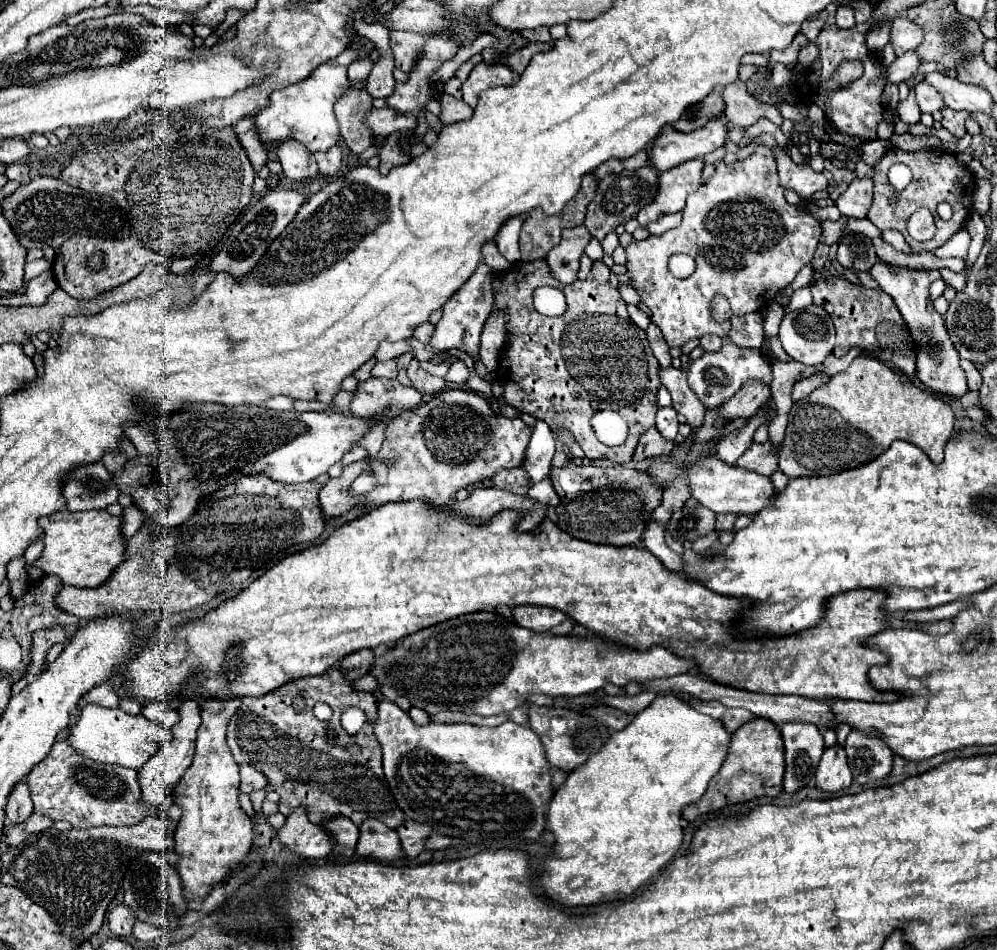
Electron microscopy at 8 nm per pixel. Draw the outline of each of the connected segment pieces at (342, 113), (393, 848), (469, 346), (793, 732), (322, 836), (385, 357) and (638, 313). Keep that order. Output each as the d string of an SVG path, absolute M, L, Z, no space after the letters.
M349 89L337 103L335 103L335 115L339 121L341 137L349 145L353 153L363 153L375 143L375 137L367 123L363 121L369 111L373 109L373 97L367 91Z
M367 819L361 825L357 855L377 861L395 861L399 857L405 857L397 831L385 827L377 819Z
M481 263L475 269L475 273L465 281L465 285L445 303L443 317L435 325L435 333L431 337L431 345L435 349L459 349L459 351L465 351L469 355L479 353L479 335L481 335L483 323L489 317L491 307L495 303L493 281L495 281L493 269L489 265L485 265L485 263Z
M787 723L781 725L785 743L785 777L783 791L795 793L815 777L821 753L825 749L819 729L811 723Z
M297 807L287 817L287 823L279 829L279 839L303 859L325 859L335 845L335 839L321 825L309 821L305 807Z
M397 341L397 343L381 343L379 349L375 351L377 361L389 361L393 357L399 357L403 353L411 351L411 345L407 341Z
M627 305L627 311L629 311L629 317L633 319L633 323L637 325L637 327L641 327L641 329L647 329L647 325L651 323L651 319L649 319L649 315L645 315L637 305Z

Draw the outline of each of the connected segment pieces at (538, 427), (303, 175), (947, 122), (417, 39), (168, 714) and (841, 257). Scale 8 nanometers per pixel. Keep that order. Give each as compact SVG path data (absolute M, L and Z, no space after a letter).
M537 421L533 427L531 443L527 449L527 459L523 467L529 471L533 485L545 477L555 455L555 433L545 421Z
M291 139L279 145L277 149L279 163L283 167L283 173L291 181L303 181L303 179L313 179L319 175L319 169L315 165L313 153L299 141Z
M949 107L943 109L943 121L941 125L951 131L957 139L961 139L965 135L965 119L969 117L969 113L963 113L963 111L953 111Z
M393 31L391 33L391 49L395 53L395 67L399 67L405 73L411 73L415 67L415 61L419 61L419 55L423 53L425 37L419 33L407 33L407 31Z
M147 701L145 707L143 707L143 715L145 715L147 719L151 719L151 721L159 721L161 725L165 725L165 727L169 727L169 729L171 729L171 727L177 723L177 719L179 719L177 709L173 709L171 705L167 705L167 703L163 703L163 701Z
M849 233L849 235L843 237L843 241L839 243L837 261L839 261L845 269L869 271L869 269L877 263L877 255L875 255L875 249L873 249L873 245L871 245L871 239L865 237L865 235Z

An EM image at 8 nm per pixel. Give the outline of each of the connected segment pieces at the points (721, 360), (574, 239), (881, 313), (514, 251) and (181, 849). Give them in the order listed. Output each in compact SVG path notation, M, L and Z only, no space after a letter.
M723 341L721 351L705 353L703 357L695 359L687 369L687 375L689 375L691 389L701 397L701 401L707 409L715 409L717 405L731 399L741 389L741 385L749 379L763 379L765 383L771 383L771 379L773 379L771 365L765 361L761 351L757 351L757 349L739 349L739 347L731 345L731 341Z
M579 225L575 229L563 229L561 243L555 245L545 257L549 271L557 281L567 285L577 279L579 257L583 255L583 249L587 243L589 243L589 237L587 237L587 229L583 229L583 225Z
M831 275L829 279L819 279L813 287L813 303L821 305L833 319L837 329L837 343L835 343L835 357L847 355L851 347L863 347L865 355L871 355L879 361L887 361L907 373L909 377L915 377L915 347L909 335L909 329L897 311L895 303L887 293L881 289L867 289L863 285L853 285L851 281Z
M515 217L503 225L497 233L497 249L507 261L519 261L519 229L523 225L523 217Z
M203 699L201 725L197 729L197 747L191 767L185 771L175 791L175 803L181 805L181 821L175 831L175 849L181 855L179 875L183 881L183 895L187 901L205 897L213 883L225 879L235 863L239 863L251 849L253 829L251 819L239 805L239 765L235 763L227 741L225 729L233 713L239 709L241 699Z

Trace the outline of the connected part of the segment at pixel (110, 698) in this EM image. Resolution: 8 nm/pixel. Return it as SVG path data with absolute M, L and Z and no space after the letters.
M97 685L91 689L91 693L85 693L79 703L77 703L77 709L81 711L87 703L95 703L95 705L101 705L101 707L117 707L119 705L119 697L115 693L113 687L109 685Z

